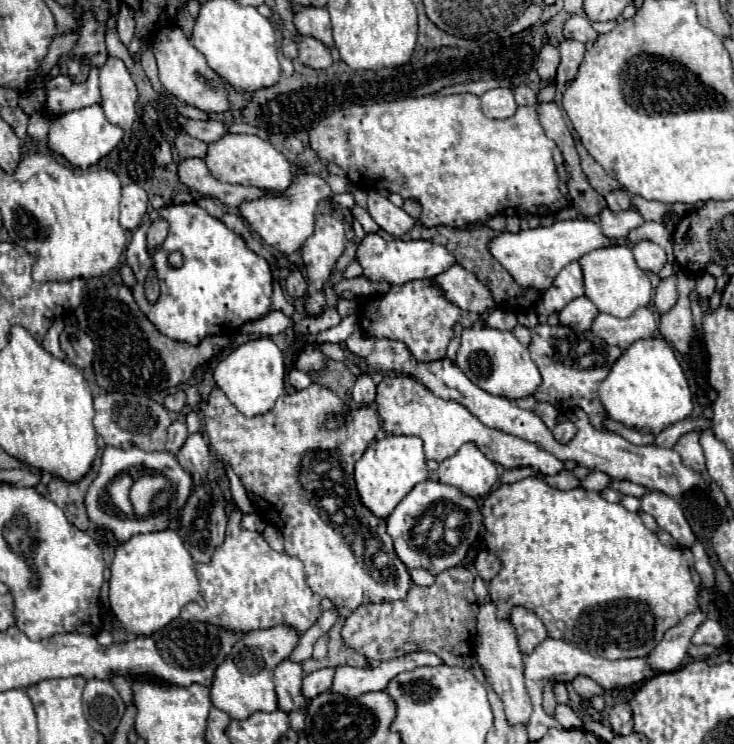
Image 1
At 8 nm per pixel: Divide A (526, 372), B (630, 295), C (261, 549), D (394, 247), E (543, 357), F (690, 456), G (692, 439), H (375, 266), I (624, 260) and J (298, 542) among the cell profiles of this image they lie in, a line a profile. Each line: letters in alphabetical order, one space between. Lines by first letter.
A
B I
C
D H
E
F G
J

